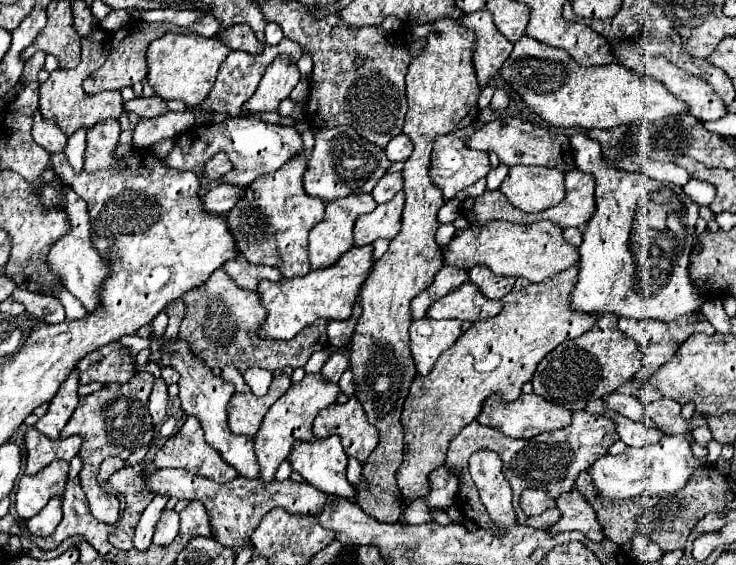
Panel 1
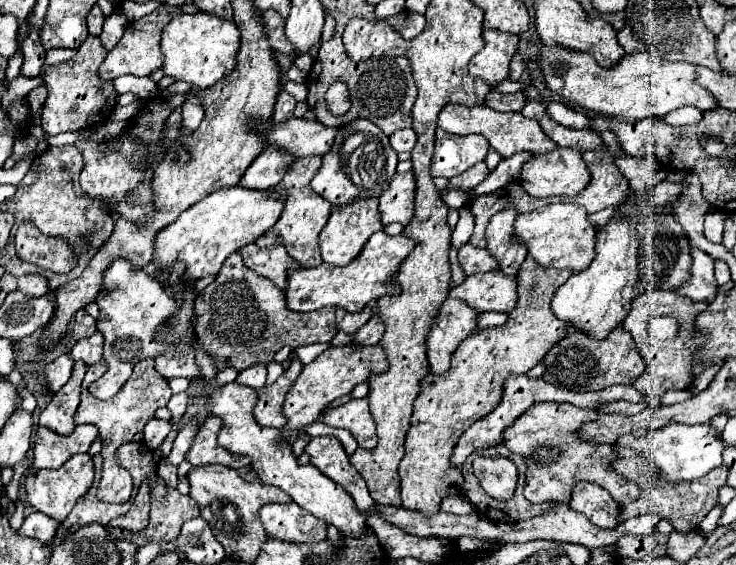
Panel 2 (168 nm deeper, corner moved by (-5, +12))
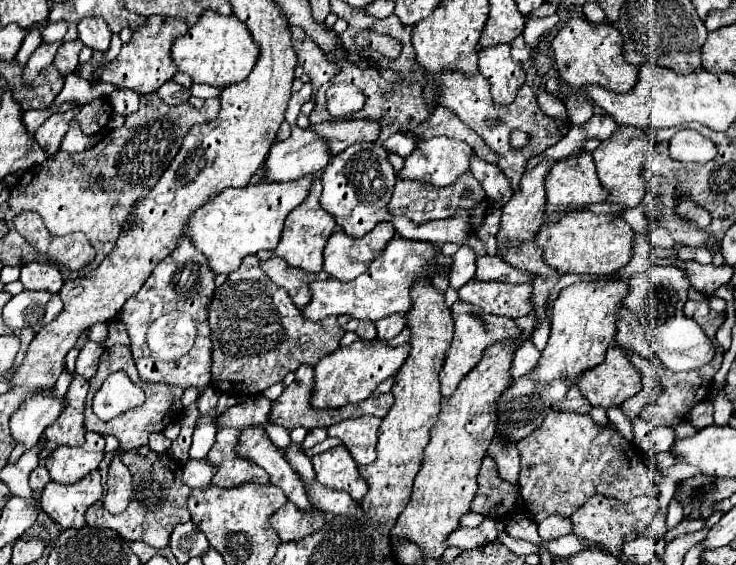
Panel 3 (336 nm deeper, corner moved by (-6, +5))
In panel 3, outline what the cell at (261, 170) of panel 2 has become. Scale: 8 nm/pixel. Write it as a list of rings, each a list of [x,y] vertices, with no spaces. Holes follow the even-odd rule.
[[[291,125],[293,135],[271,147],[267,157],[267,179],[269,183],[295,181],[309,173],[323,171],[331,161],[327,141],[323,141],[313,129],[299,129]]]

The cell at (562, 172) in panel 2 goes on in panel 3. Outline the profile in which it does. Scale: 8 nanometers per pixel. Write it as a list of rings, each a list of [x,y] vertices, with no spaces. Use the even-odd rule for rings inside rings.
[[[587,151],[581,153],[579,157],[571,157],[571,159],[555,163],[553,169],[547,173],[545,191],[547,191],[547,203],[551,203],[551,205],[583,205],[583,207],[589,207],[595,203],[603,203],[609,197],[609,193],[605,191],[605,187],[601,185],[599,177],[595,173],[593,157]]]

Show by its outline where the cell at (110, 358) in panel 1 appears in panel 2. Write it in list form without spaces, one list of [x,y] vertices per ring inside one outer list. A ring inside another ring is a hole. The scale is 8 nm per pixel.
[[[96,332],[90,338],[82,338],[74,344],[70,356],[74,360],[82,360],[84,364],[98,364],[102,360],[102,348],[104,348],[104,336]]]

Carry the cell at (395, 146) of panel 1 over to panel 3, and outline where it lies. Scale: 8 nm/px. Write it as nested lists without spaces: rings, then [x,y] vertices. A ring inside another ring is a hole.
[[[395,133],[395,135],[391,135],[391,137],[383,143],[383,147],[385,147],[387,151],[391,151],[391,153],[397,153],[399,157],[407,157],[407,155],[411,155],[411,151],[413,151],[413,147],[415,147],[415,139],[413,139],[413,137],[407,137],[407,135],[403,135],[403,133]]]

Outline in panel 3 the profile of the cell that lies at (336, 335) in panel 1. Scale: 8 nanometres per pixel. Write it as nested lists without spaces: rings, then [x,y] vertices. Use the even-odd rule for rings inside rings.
[[[351,319],[345,327],[347,331],[355,331],[361,339],[375,339],[377,337],[377,331],[375,331],[375,323],[373,321],[357,321],[357,319]]]

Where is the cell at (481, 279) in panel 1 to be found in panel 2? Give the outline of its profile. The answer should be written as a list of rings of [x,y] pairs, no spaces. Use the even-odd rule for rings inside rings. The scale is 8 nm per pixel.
[[[506,210],[494,214],[486,228],[486,250],[498,260],[498,270],[506,276],[516,276],[520,264],[526,258],[526,248],[522,244],[512,242],[512,224],[516,212]]]

